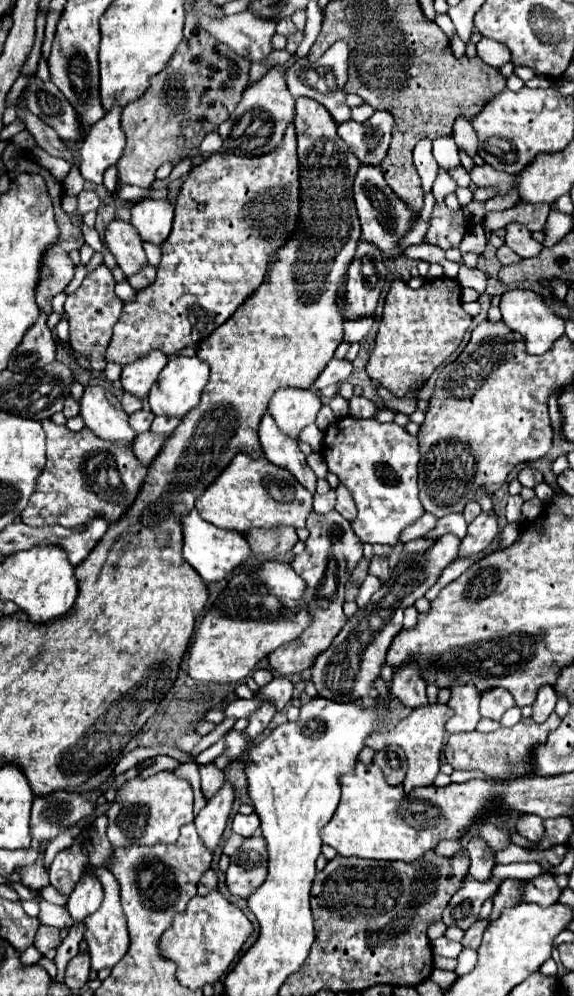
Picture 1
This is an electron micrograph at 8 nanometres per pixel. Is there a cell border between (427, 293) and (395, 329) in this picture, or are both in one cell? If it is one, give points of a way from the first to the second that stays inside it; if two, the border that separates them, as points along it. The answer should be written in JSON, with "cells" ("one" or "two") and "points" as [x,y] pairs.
{"cells":"one","points":[[420,297]]}

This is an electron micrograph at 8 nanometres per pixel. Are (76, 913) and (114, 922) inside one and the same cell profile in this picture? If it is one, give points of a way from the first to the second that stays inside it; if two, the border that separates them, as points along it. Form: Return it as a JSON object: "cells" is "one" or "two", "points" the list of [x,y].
{"cells":"two","points":[[84,921],[99,909],[104,899],[103,886],[96,876],[93,867]]}

